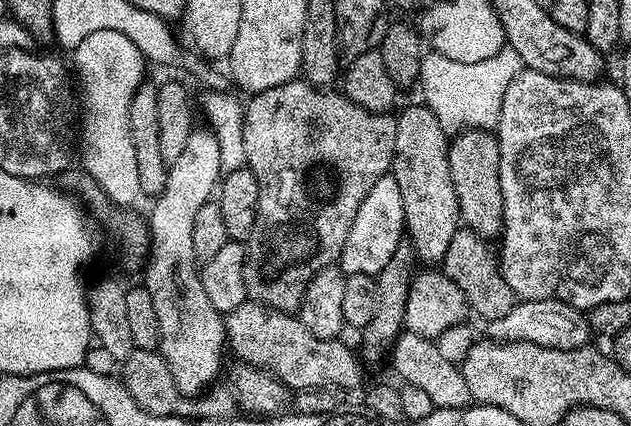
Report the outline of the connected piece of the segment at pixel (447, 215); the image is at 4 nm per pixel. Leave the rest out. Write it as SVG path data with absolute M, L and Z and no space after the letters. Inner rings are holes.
M424 104L409 106L402 114L396 115L397 127L395 128L395 152L391 173L395 184L399 184L399 196L403 196L403 216L405 217L405 234L408 245L414 255L421 258L425 264L440 263L441 257L451 244L451 236L459 228L461 213L459 200L455 196L455 184L451 184L451 168L449 167L449 143L447 131L441 127L439 120L435 120L435 112Z

